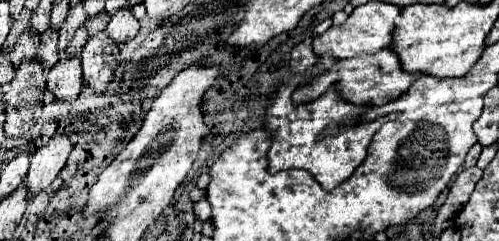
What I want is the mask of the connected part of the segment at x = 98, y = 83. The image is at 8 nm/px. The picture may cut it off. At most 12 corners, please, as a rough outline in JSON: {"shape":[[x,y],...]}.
{"shape":[[105,32],[87,40],[81,64],[87,86],[101,96],[121,64]]}

